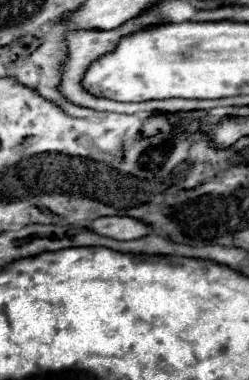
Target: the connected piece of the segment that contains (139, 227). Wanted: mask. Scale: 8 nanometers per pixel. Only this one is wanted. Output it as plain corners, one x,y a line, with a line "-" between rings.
100,217
90,223
90,229
112,239
140,239
152,231
152,225
134,217

